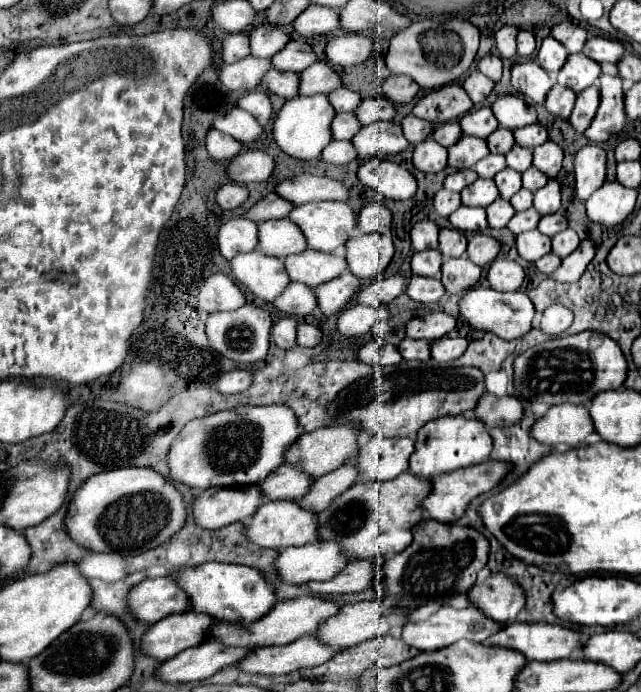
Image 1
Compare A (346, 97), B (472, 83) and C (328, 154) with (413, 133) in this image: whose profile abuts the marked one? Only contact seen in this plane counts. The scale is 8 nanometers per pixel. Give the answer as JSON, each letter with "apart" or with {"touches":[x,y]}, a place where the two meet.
{"A":"apart","B":"apart","C":"apart"}

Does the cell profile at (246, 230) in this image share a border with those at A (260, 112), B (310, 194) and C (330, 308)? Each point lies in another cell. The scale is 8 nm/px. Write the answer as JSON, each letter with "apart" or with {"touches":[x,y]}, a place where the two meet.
{"A":"apart","B":"apart","C":"apart"}

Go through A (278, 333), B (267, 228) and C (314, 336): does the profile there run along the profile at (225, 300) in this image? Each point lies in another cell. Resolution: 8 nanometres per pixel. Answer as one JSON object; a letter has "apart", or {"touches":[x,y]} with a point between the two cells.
{"A":"apart","B":"apart","C":"apart"}

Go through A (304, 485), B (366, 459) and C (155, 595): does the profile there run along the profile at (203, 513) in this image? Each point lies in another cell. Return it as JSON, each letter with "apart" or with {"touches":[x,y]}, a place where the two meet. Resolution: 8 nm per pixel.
{"A":{"touches":[263,492]},"B":"apart","C":"apart"}

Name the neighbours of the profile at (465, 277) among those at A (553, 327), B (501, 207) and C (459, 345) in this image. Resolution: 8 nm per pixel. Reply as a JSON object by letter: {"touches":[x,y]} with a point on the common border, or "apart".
{"A":"apart","B":"apart","C":"apart"}

